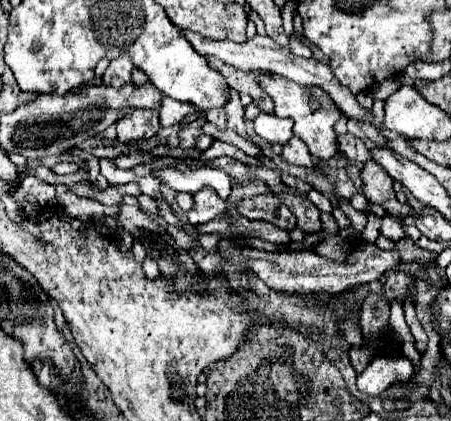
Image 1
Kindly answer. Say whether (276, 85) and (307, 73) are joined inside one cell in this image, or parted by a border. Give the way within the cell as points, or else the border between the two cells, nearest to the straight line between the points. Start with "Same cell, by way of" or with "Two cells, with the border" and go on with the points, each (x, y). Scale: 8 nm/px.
Two cells, with the border (266, 74), (278, 74), (293, 82), (297, 82), (297, 84), (321, 87), (322, 91), (325, 91), (326, 95), (333, 99), (334, 103)

